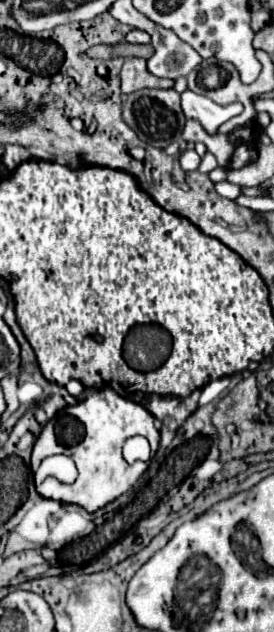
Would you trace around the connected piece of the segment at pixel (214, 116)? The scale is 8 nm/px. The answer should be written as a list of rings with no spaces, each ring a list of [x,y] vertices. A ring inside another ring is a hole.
[[[186,90],[182,94],[182,110],[184,110],[186,118],[198,120],[208,134],[218,134],[218,128],[232,116],[238,116],[244,110],[244,106],[240,102],[236,102],[236,104],[228,104],[224,108],[224,106],[208,100],[206,96]]]

